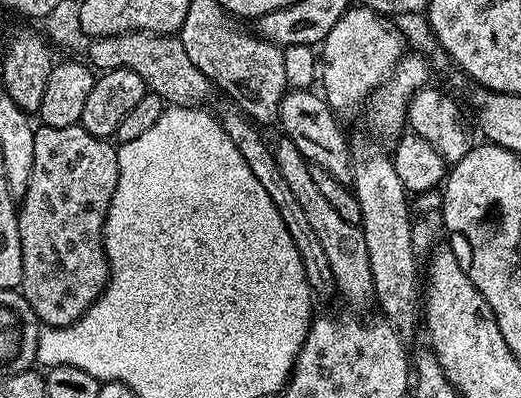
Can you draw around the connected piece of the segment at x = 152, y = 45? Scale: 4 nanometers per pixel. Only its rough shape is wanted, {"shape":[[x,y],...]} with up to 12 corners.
{"shape":[[128,31],[88,45],[98,72],[131,69],[170,107],[200,108],[213,83],[180,38]]}

